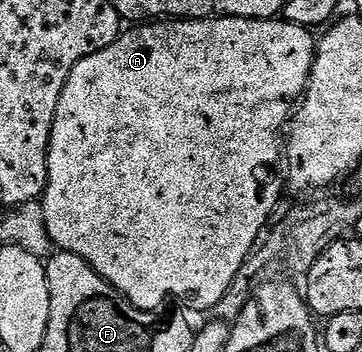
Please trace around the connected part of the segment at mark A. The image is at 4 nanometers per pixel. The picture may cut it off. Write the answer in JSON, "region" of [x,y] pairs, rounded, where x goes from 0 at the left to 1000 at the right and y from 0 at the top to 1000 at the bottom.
{"region":[[[721,51],[428,57],[362,82],[373,85],[354,97],[351,88],[331,94],[329,108],[301,125],[301,136],[279,136],[279,148],[235,159],[235,170],[224,170],[202,205],[191,205],[191,227],[157,295],[141,426],[130,438],[130,528],[113,565],[124,648],[144,690],[166,713],[224,727],[224,739],[249,750],[378,878],[428,886],[459,847],[486,847],[519,869],[519,884],[583,886],[610,841],[622,841],[633,807],[644,807],[644,784],[655,784],[666,750],[677,750],[707,707],[721,668],[751,628],[749,605],[771,574],[782,528],[787,540],[785,509],[773,486],[768,494],[757,483],[757,472],[776,460],[776,384],[796,355],[809,304],[848,253],[848,219],[859,213],[876,119],[867,105],[859,111],[862,88],[845,74]]]}

